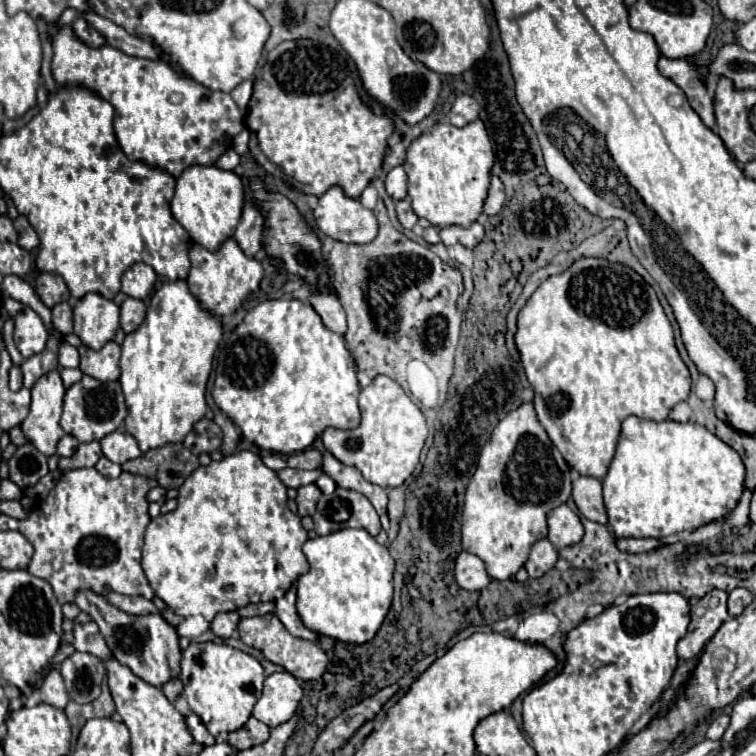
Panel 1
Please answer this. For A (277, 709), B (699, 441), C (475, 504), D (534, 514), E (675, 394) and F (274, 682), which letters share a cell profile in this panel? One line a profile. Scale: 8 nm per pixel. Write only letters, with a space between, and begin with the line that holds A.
A F
B
C D
E

